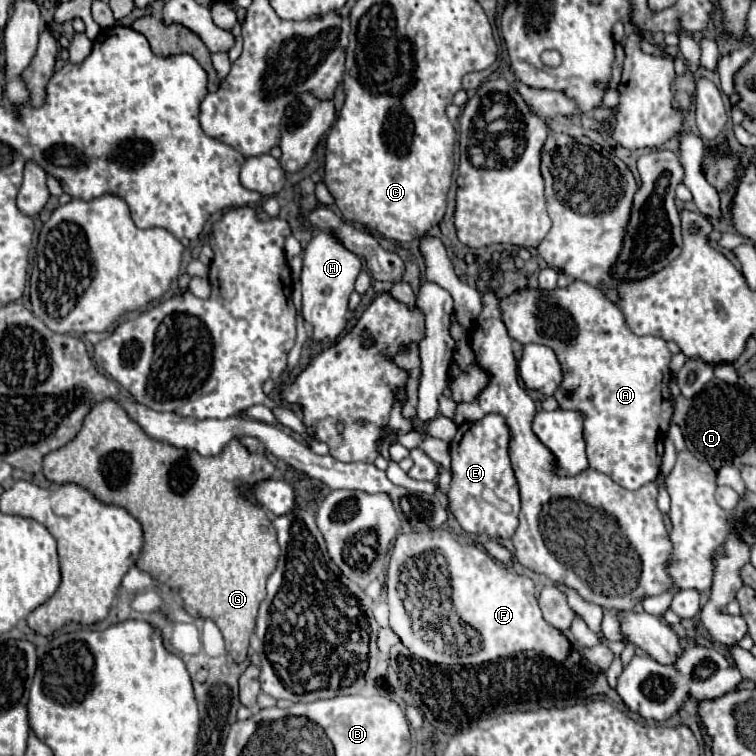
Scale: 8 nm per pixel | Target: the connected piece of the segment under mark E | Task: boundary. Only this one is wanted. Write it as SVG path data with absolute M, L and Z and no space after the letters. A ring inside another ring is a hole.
M490 413L474 423L460 425L456 437L450 441L452 481L446 493L448 511L456 517L466 533L486 535L490 539L510 539L518 527L520 495L508 447L510 427L498 413Z

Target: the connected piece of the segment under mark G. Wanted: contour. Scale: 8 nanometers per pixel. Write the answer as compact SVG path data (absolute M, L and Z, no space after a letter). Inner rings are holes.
M106 399L90 409L80 433L68 445L44 457L42 473L52 483L76 483L90 491L98 501L124 507L142 525L144 533L144 547L136 567L152 575L154 581L178 591L184 609L192 617L212 619L224 635L228 655L236 663L246 661L258 605L266 597L266 579L276 569L280 555L276 529L266 517L266 511L238 495L242 485L272 477L274 465L264 455L250 455L238 439L230 441L218 457L210 459L188 449L152 441L116 401Z

